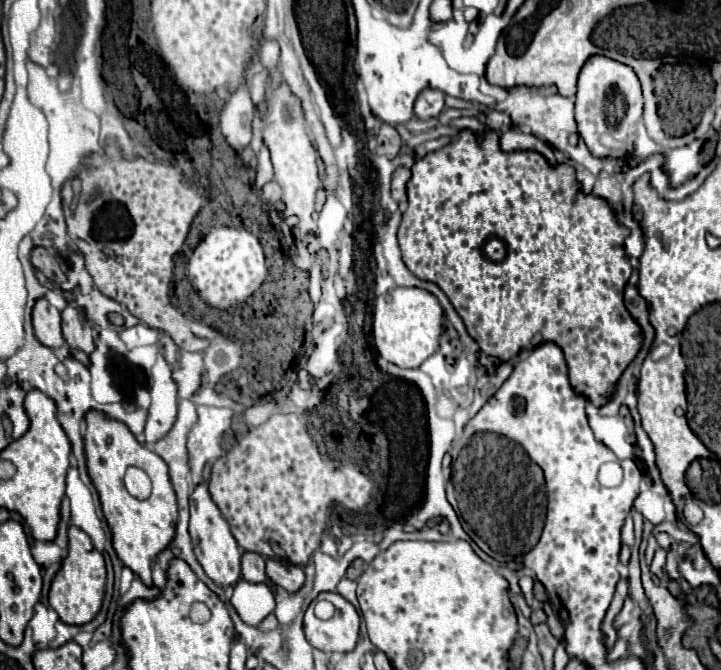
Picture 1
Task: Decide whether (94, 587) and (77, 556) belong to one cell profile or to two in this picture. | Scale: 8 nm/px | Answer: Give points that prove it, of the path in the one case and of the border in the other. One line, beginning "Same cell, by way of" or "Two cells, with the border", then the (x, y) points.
Same cell, by way of (91, 583)

